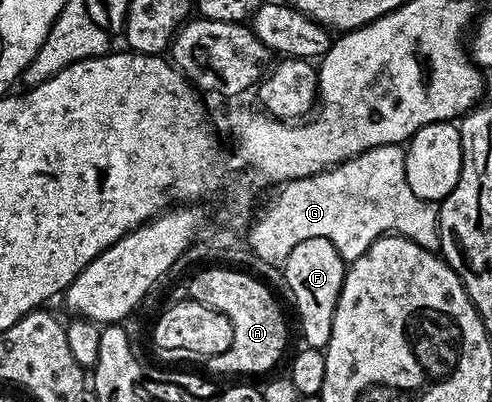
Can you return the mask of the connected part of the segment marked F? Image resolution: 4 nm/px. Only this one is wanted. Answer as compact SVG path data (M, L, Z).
M324 238L301 240L293 252L289 252L281 273L287 277L287 286L291 289L291 298L295 301L295 310L299 313L299 326L303 329L303 338L313 350L323 350L329 344L333 332L333 312L341 296L345 263L343 258Z

